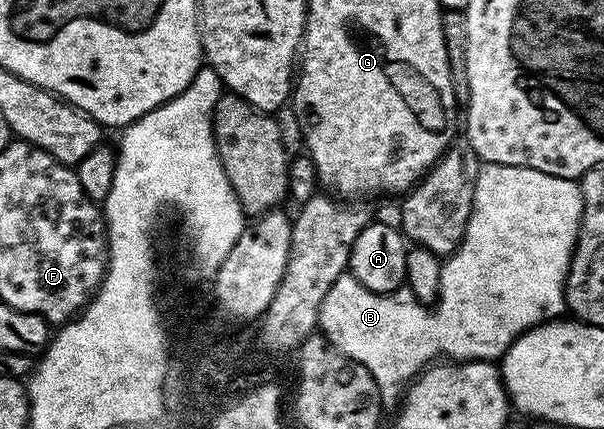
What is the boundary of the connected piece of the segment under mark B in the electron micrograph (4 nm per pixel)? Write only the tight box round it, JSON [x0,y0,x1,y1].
[318,164,582,405]

